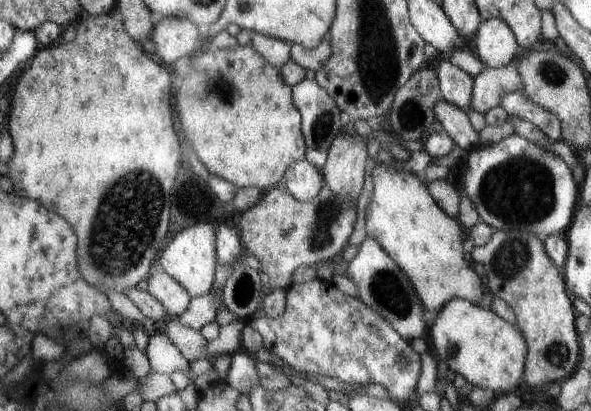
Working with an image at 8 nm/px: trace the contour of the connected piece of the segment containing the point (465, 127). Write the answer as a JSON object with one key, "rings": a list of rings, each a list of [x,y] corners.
{"rings":[[[444,99],[437,103],[436,113],[439,125],[446,127],[459,148],[471,150],[473,146],[479,145],[479,132],[471,126],[467,110]]]}

